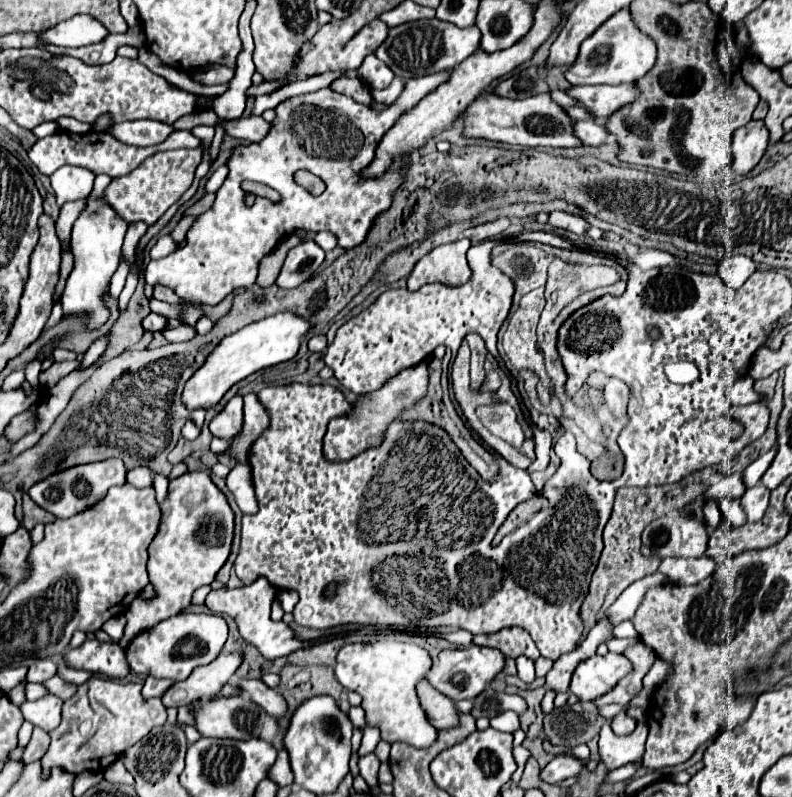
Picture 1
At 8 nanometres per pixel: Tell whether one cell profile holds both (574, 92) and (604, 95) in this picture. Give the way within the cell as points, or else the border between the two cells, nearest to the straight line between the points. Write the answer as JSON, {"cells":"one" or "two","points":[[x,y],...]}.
{"cells":"one","points":[[599,90]]}

